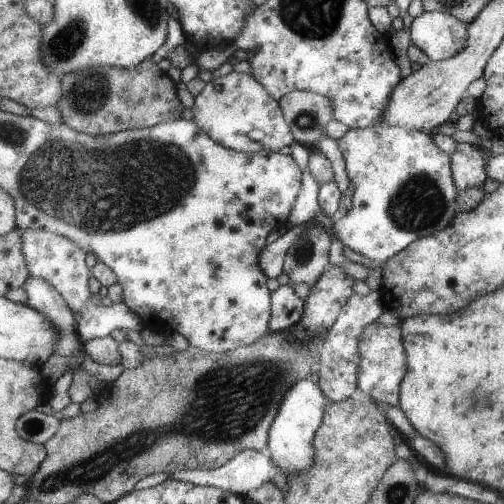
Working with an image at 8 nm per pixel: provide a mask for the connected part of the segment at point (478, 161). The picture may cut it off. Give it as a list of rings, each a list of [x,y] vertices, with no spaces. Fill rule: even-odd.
[[[459,144],[458,152],[452,156],[453,173],[456,186],[460,191],[467,191],[483,186],[486,174],[485,156],[480,146]]]

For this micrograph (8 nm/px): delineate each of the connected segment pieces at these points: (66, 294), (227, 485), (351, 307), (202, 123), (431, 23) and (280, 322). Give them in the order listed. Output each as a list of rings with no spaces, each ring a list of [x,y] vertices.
[[[22,229],[24,258],[28,262],[31,277],[45,280],[56,289],[76,315],[78,330],[86,343],[98,337],[107,337],[114,331],[133,331],[140,333],[145,328],[144,321],[129,309],[127,304],[117,302],[109,307],[97,304],[91,294],[92,268],[87,266],[87,251],[75,240],[45,230]]]
[[[246,449],[223,467],[217,469],[184,469],[171,473],[169,479],[203,487],[219,488],[224,492],[233,492],[247,499],[252,491],[261,489],[261,486],[271,481],[274,467],[275,464],[268,452]]]
[[[370,291],[365,297],[355,294],[348,304],[345,304],[336,324],[328,332],[328,337],[320,351],[321,371],[319,384],[332,402],[345,401],[355,394],[358,388],[360,357],[358,354],[360,335],[370,323],[376,322],[383,314],[385,302],[380,291]]]
[[[231,72],[214,80],[208,79],[191,109],[193,120],[212,140],[235,151],[279,152],[284,146],[291,147],[296,142],[280,102],[272,98],[253,74]]]
[[[423,11],[412,23],[410,42],[419,46],[432,61],[456,56],[468,44],[470,26],[451,14]]]
[[[292,284],[280,286],[272,292],[272,333],[283,333],[295,327],[304,316],[304,300],[301,300]]]

